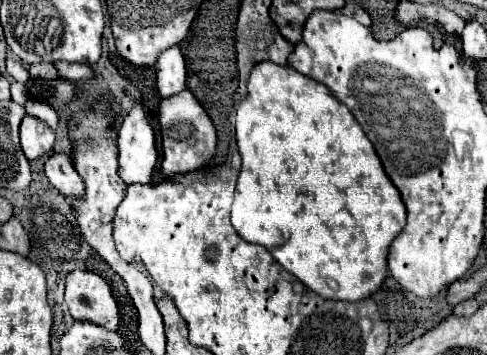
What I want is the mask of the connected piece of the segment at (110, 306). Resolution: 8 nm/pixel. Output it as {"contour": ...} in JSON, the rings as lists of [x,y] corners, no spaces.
{"contour":[[[74,270],[66,276],[66,304],[74,320],[90,320],[108,330],[118,328],[118,304],[106,280],[94,272]]]}

